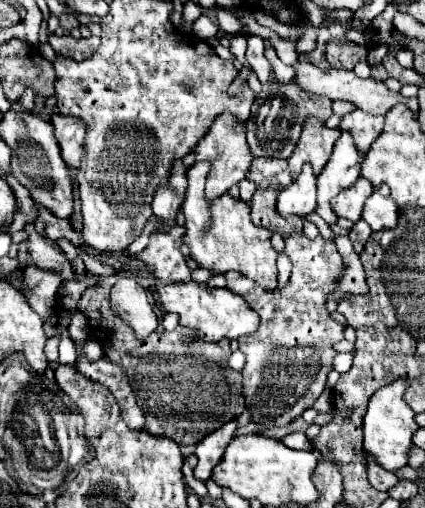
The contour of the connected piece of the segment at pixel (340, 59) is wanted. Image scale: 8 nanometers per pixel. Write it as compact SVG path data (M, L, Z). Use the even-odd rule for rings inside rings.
M330 38L326 44L326 58L332 64L332 68L352 70L356 62L364 62L368 56L368 48L360 46L356 42L350 42L348 38Z

